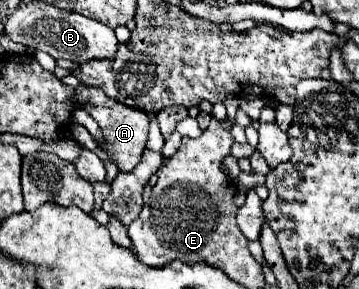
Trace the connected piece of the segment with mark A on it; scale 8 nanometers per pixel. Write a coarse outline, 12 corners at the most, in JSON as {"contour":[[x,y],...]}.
{"contour":[[78,85],[74,105],[98,123],[122,173],[140,163],[150,115]]}

